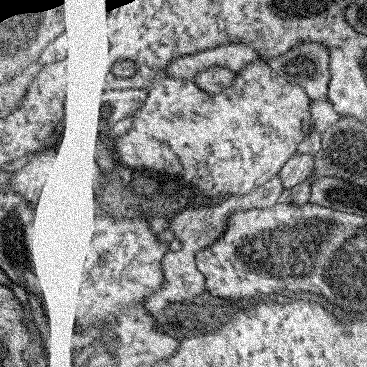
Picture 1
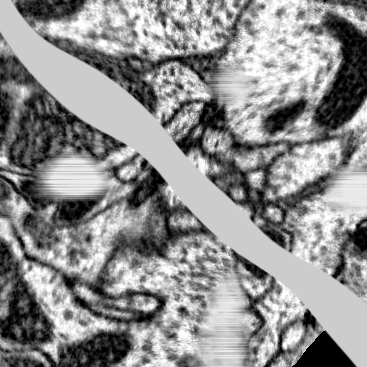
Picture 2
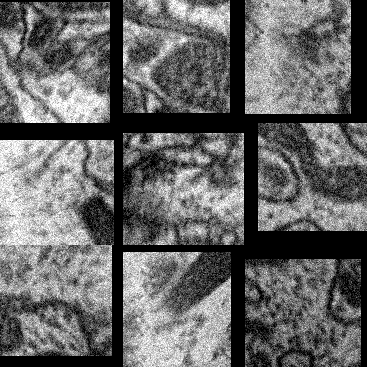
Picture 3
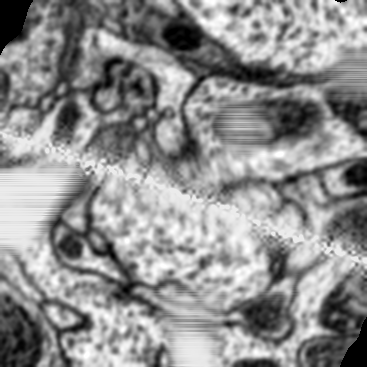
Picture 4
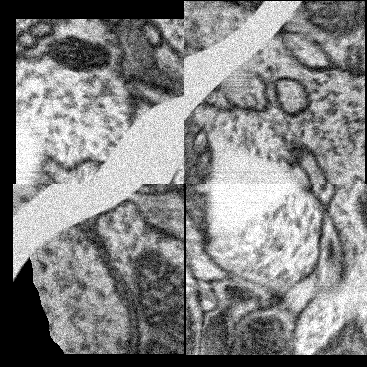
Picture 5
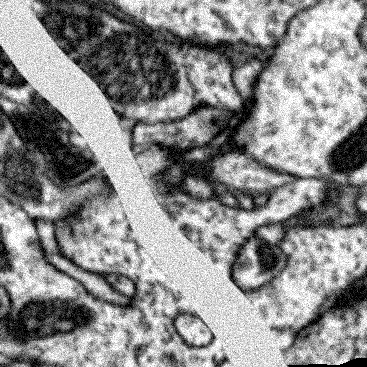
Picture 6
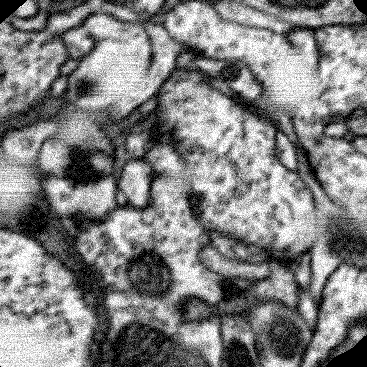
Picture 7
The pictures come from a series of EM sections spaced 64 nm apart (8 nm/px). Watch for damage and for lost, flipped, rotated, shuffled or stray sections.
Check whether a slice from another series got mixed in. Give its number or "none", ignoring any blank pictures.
none

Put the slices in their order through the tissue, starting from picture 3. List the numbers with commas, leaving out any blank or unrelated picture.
3, 2, 6, 5, 1, 4, 7

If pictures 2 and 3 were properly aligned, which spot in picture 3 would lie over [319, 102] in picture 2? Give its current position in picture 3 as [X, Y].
[175, 282]

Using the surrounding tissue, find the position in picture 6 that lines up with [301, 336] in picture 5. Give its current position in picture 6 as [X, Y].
[6, 210]

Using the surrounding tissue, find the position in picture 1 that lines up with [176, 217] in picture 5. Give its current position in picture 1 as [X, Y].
[208, 226]

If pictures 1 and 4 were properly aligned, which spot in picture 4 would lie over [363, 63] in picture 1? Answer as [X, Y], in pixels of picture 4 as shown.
[316, 310]

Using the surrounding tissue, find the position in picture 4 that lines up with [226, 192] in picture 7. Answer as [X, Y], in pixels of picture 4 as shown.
[195, 227]

